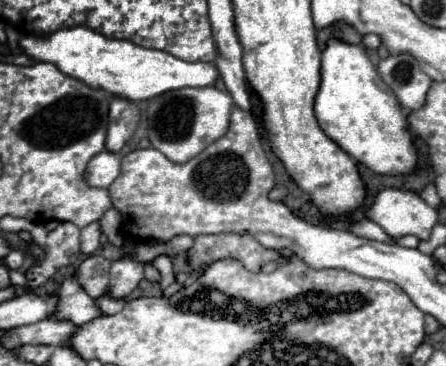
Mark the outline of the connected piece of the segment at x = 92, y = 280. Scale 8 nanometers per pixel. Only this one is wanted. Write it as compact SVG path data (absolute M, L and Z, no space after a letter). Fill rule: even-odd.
M91 254L81 262L77 276L79 284L89 296L101 298L107 294L109 288L109 260L99 254Z

